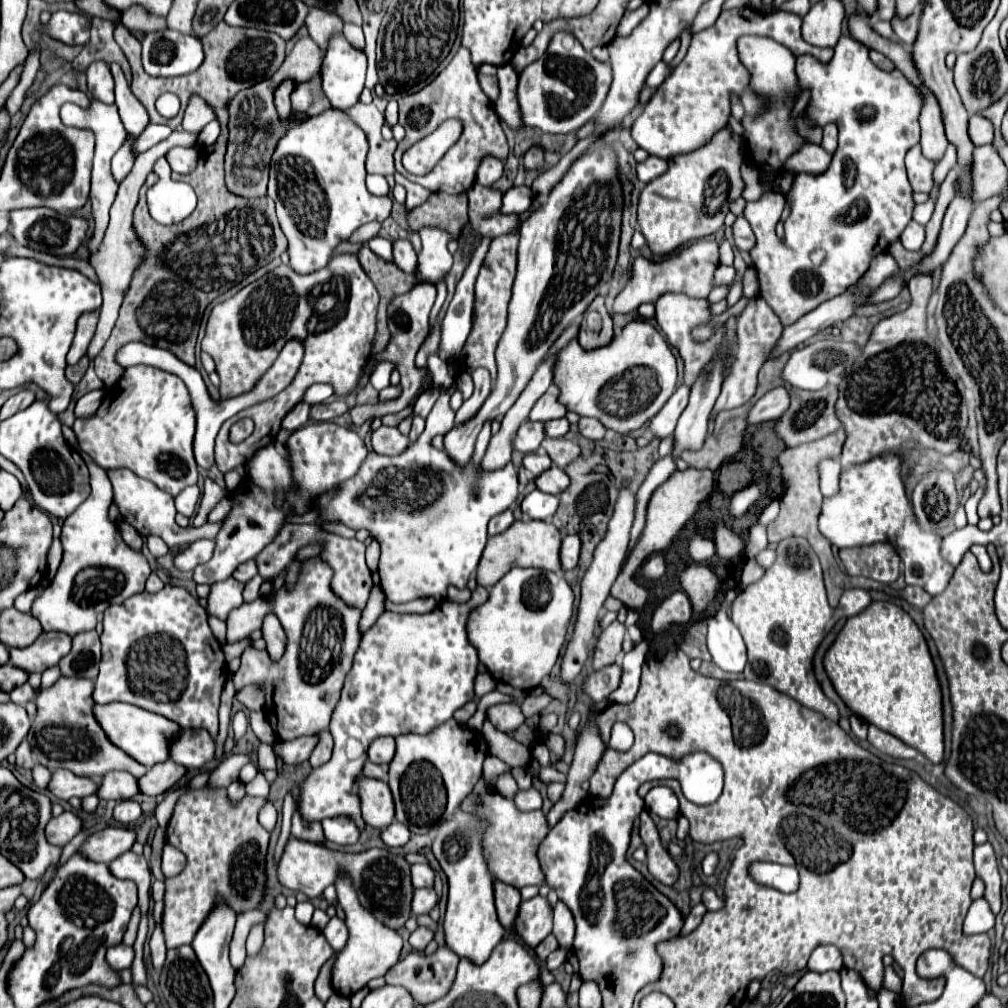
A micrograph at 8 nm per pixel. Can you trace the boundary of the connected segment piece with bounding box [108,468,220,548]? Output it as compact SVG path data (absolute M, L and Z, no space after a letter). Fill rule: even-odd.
M114 468L108 470L108 478L112 480L112 488L114 488L114 502L120 508L122 518L132 524L138 534L142 536L160 536L170 548L176 548L180 544L186 542L194 542L198 538L214 538L220 532L220 522L206 522L202 528L180 528L174 520L176 516L176 508L174 508L174 498L170 494L166 494L164 490L156 488L152 482L138 478L136 474L132 474L128 468Z

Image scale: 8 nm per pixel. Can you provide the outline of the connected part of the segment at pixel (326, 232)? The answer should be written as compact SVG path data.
M334 109L306 120L302 126L288 128L286 136L278 142L276 152L272 156L272 164L270 164L268 196L274 198L276 202L278 220L280 220L282 232L288 238L290 266L298 274L308 274L308 272L324 268L326 262L332 258L334 248L342 240L348 240L356 228L372 220L384 222L390 216L392 200L388 196L378 198L366 190L366 184L364 184L366 152L368 152L366 134L345 113Z

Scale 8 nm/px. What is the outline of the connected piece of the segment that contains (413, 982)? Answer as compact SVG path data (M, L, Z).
M440 946L432 956L426 956L420 952L410 952L396 966L392 966L384 978L386 978L386 984L404 986L418 1004L430 1004L434 1000L440 1000L444 994L448 994L448 990L452 988L452 982L456 978L458 962L460 962L460 958L456 958L456 954L452 954L452 950L448 950L446 946Z

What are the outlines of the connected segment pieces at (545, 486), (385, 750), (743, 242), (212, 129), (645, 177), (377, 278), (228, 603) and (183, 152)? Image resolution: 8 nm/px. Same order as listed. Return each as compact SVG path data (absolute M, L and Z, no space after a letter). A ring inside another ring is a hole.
M552 466L550 470L542 472L538 478L536 478L536 486L538 490L546 492L546 494L562 494L566 488L568 488L568 482L570 478L564 474L564 470Z
M392 736L376 738L368 748L368 758L374 764L388 764L392 762L392 754L396 754L396 742Z
M742 216L734 222L734 242L736 242L738 250L742 250L742 252L750 252L756 244L752 228L748 226L746 218L742 218Z
M217 120L208 123L200 132L197 143L200 147L209 146L216 142L220 134L220 123Z
M650 156L646 162L642 162L642 164L638 164L638 178L640 178L640 182L642 184L648 184L652 178L658 178L660 174L664 174L664 170L668 170L666 164L668 160L664 160L664 158L658 158L658 156Z
M364 246L358 252L358 258L360 258L360 264L362 264L364 272L370 276L376 290L380 292L382 302L380 302L380 308L378 308L378 318L388 320L388 314L386 314L388 302L392 298L396 298L396 294L406 294L416 284L416 276L402 272L392 262L384 262L368 246Z
M234 578L212 584L210 596L208 596L208 614L226 620L228 612L242 604L242 588L244 584L236 582Z
M174 148L174 150L168 152L166 158L168 158L174 172L190 174L196 168L196 162L198 162L200 154L198 154L196 148Z

